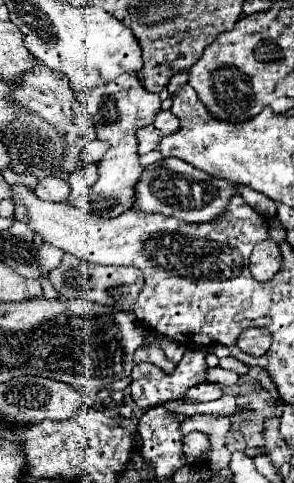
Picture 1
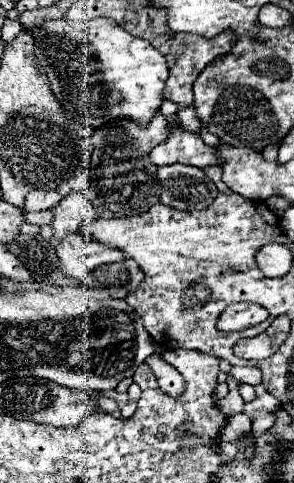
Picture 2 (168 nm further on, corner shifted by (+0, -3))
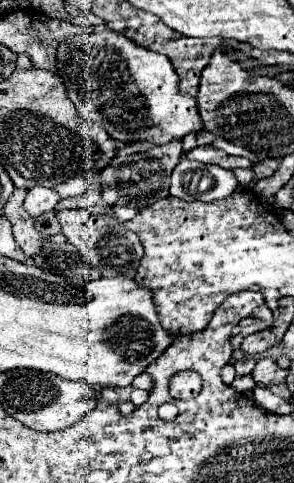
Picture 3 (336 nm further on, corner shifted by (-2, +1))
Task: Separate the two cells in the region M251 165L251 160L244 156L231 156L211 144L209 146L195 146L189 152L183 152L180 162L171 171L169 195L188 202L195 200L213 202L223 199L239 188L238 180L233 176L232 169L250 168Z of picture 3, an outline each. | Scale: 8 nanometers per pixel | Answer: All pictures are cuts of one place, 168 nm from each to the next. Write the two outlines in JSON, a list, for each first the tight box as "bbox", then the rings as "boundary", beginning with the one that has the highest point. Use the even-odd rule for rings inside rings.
[{"bbox":[182,144,252,170],"boundary":[[[211,144],[209,146],[195,146],[189,152],[183,152],[182,157],[196,162],[203,162],[203,164],[219,166],[226,170],[250,168],[252,165],[251,160],[244,156],[231,156],[231,154],[227,154],[227,152],[215,148]]]},{"bbox":[169,157,238,202],"boundary":[[[180,157],[180,162],[176,164],[170,174],[169,195],[180,200],[192,202],[213,202],[230,196],[233,191],[238,189],[238,180],[233,176],[232,170],[226,170],[212,164],[203,164]]]}]

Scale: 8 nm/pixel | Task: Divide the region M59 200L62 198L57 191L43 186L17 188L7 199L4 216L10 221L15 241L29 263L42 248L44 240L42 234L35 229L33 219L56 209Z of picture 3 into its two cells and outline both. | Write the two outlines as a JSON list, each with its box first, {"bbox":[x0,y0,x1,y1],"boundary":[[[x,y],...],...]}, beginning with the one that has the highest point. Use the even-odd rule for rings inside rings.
[{"bbox":[23,186,62,219],"boundary":[[[35,186],[27,189],[23,208],[25,208],[28,215],[34,219],[43,215],[43,213],[56,209],[59,200],[62,200],[62,198],[59,197],[59,194],[57,194],[57,191],[54,189]]]},{"bbox":[4,188,44,263],"boundary":[[[17,188],[14,190],[4,206],[4,216],[10,221],[15,241],[23,250],[26,261],[30,263],[35,253],[42,248],[44,237],[35,229],[32,216],[28,215],[23,208],[26,194],[27,189]]]}]

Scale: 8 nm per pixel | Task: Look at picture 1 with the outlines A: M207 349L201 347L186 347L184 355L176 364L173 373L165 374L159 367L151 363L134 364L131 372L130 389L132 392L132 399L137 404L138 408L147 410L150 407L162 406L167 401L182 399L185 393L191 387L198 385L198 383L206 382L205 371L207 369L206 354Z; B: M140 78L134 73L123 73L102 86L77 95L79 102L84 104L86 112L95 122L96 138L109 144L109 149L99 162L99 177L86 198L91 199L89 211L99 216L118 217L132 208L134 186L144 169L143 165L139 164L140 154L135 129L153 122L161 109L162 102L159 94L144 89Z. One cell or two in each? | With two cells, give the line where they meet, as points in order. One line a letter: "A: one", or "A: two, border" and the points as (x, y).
A: one
B: one

